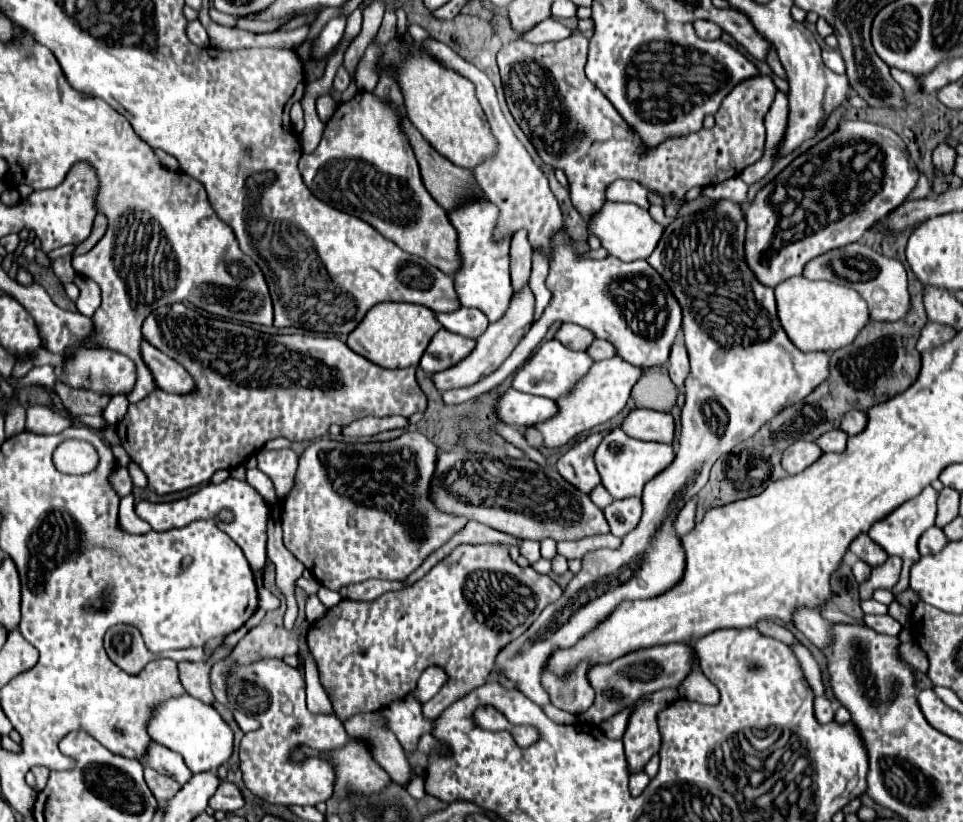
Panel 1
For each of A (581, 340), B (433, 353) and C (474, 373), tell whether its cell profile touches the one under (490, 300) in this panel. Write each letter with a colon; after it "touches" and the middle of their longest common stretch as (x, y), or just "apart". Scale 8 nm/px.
A: apart
B: apart
C: touches (505, 310)

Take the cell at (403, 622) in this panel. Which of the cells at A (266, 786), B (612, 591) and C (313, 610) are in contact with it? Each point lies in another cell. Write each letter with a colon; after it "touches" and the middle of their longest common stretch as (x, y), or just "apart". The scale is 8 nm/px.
A: touches (337, 717)
B: touches (525, 630)
C: touches (318, 619)

